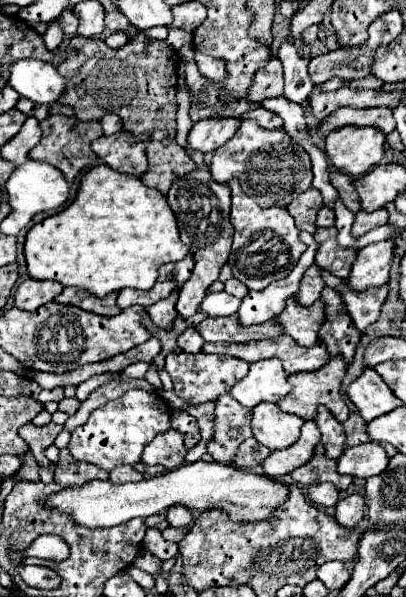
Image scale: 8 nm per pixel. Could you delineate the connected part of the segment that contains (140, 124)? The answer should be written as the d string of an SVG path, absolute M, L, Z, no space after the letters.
M142 34L134 36L124 48L118 50L112 50L100 38L74 36L66 48L64 60L58 64L58 72L66 78L66 90L64 96L60 96L60 102L76 108L78 120L100 120L104 112L118 114L124 120L122 122L124 130L146 146L148 170L140 176L140 180L146 186L160 190L162 194L170 190L172 182L196 170L194 160L186 154L182 146L176 144L176 78L178 78L176 70L178 70L178 52L170 48L164 40L150 40Z

